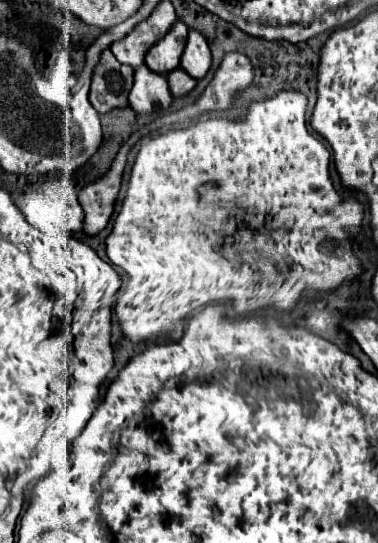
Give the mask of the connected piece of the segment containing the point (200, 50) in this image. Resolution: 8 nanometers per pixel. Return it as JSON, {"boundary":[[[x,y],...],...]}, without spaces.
{"boundary":[[[189,30],[187,46],[181,58],[181,68],[195,80],[205,78],[205,74],[211,68],[211,50],[207,46],[207,40],[197,30]]]}

